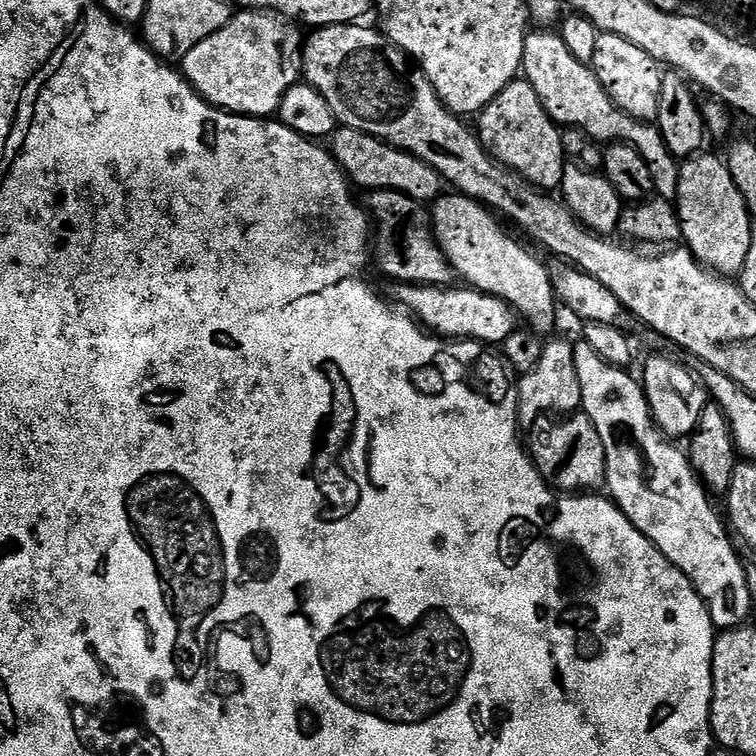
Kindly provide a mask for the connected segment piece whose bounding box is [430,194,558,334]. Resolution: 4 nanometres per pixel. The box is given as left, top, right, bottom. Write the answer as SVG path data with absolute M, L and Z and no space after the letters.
M463 194L441 195L440 199L431 205L432 229L436 231L436 241L452 264L457 277L467 287L476 288L491 296L502 298L521 317L528 319L527 327L537 334L552 332L556 328L556 308L558 301L556 291L552 288L552 273L549 265L543 264L532 252L527 252L512 236L504 233L504 228L499 224L497 217L478 200L472 200Z

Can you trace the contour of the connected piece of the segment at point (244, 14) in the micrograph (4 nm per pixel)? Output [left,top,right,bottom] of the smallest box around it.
[182,11,302,117]

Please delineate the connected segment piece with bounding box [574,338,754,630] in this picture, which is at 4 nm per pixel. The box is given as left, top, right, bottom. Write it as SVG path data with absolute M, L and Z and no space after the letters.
M583 339L574 344L574 364L578 369L578 382L582 386L583 415L598 426L602 446L606 446L606 492L613 504L617 504L630 518L630 522L673 564L694 586L703 598L712 619L712 627L717 630L743 628L752 616L754 601L750 598L750 586L746 578L745 561L740 561L736 553L737 545L726 527L725 521L716 513L714 505L708 501L709 489L700 483L700 477L692 468L685 449L675 448L673 441L665 436L652 421L652 411L644 393L641 381L631 376L631 371L616 368L606 362Z

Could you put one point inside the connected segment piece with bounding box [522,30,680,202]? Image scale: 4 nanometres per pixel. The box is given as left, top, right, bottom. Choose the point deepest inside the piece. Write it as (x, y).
(569, 89)

